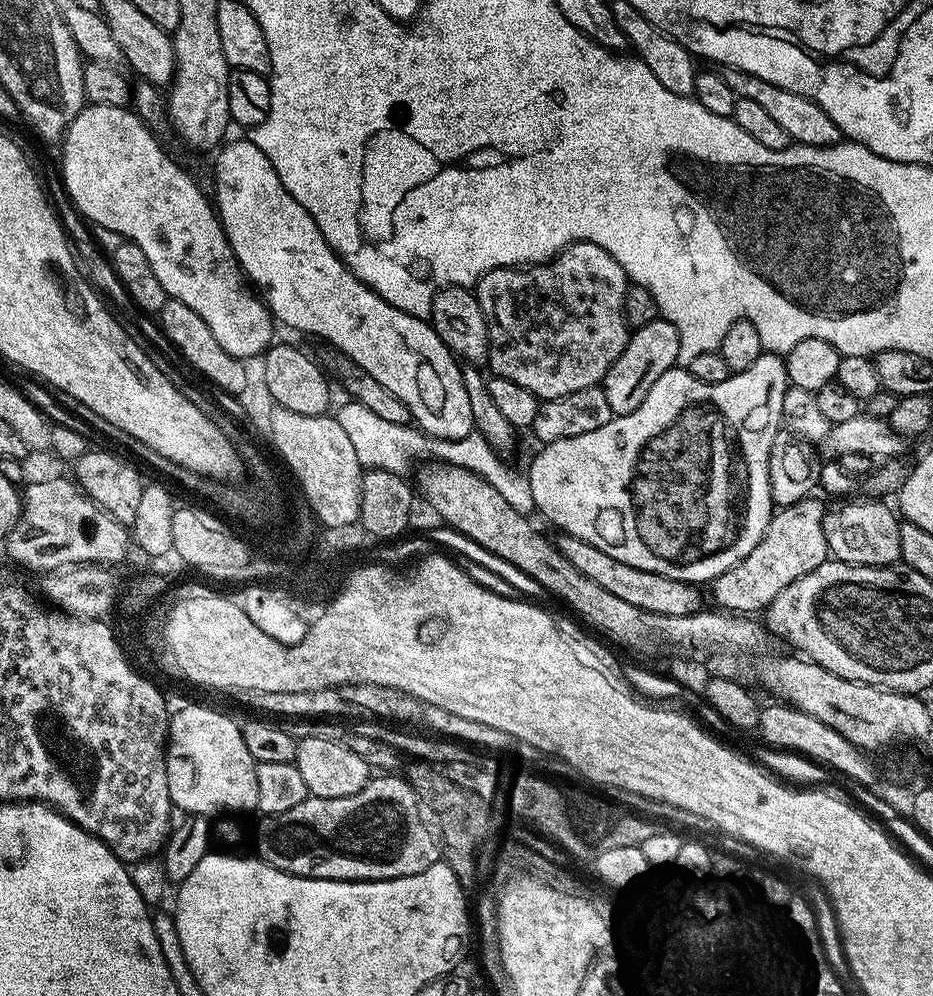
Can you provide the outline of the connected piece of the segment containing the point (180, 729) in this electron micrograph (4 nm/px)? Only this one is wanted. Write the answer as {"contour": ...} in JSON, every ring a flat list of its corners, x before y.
{"contour":[[192,704,189,708,180,708,171,713,166,737,164,772,168,776,172,803,179,811,181,808,181,813,216,818,221,814,253,811,258,802,256,765,255,758,246,748,241,725,237,721,232,721,230,717,223,716,212,708,203,708,200,704]]}

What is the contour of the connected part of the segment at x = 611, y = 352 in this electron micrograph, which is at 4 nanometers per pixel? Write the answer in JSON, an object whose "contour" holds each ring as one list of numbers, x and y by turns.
{"contour":[[585,240,580,241,579,244,571,244,569,248,564,249,555,258,539,266,525,268,517,266,490,270,486,275,480,277,478,287,474,292,477,300,480,301,481,312,489,330,487,371,492,376,510,378,510,382,518,382,518,386,522,386,525,390,530,390,530,394,534,394,539,401,562,398,566,394,574,394,574,390,597,387,603,381,604,375,610,370,610,366,614,366,618,354,622,354,622,350,626,350,626,342,630,335,630,325,624,316,624,295,629,283,630,281,625,276,622,266,618,266,618,262,614,262,614,258,610,258,610,254,606,254,606,250,602,250,602,246,591,244]]}

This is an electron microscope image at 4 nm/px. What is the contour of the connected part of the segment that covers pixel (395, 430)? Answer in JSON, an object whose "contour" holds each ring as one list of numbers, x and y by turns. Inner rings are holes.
{"contour":[[346,400,338,410,335,409,334,415,342,430,348,435,350,443,353,444,361,467,365,469,384,469,396,475,405,475,414,460,426,457,434,446,435,456,442,459,439,461,475,473,476,476,487,481,492,488,498,490,498,494,502,495,503,500,516,512,528,516,535,511,533,491,530,489,527,473,513,471,498,458,499,453,487,440,476,432,464,439,433,440,417,427,383,421,378,414,374,414,372,410,367,410,366,406,353,400]]}

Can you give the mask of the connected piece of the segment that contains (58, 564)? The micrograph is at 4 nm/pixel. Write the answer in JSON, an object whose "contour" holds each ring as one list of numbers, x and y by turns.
{"contour":[[50,478,23,489,21,515,4,545,9,556,26,568,56,572,77,565,114,564,114,552,108,556,98,552,98,522,112,516,68,480]]}

